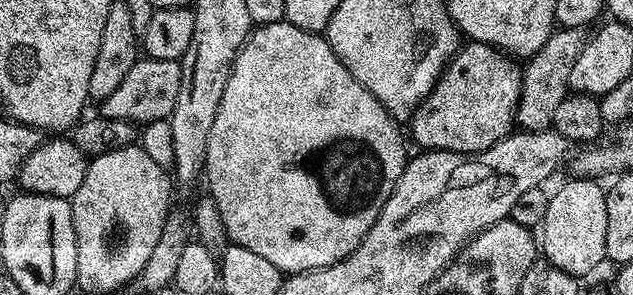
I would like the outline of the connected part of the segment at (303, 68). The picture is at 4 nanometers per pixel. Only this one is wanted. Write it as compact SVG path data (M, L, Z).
M285 21L255 26L245 45L238 50L238 56L230 70L228 85L224 85L224 97L220 97L220 109L216 109L216 121L212 121L212 133L208 137L206 150L204 180L210 186L207 187L208 193L214 198L216 209L220 209L220 217L224 221L230 243L272 261L272 265L276 265L276 269L283 273L320 269L348 257L348 253L352 253L352 249L356 249L356 245L364 241L376 217L380 217L384 201L392 197L392 189L396 189L396 181L400 181L400 173L408 162L408 154L406 155L406 147L402 144L398 127L399 124L382 108L380 101L376 101L376 97L372 97L372 93L368 93L368 89L364 89L364 85L360 85L360 81L356 81L356 77L352 77L348 69L344 69L344 65L338 60L336 53L332 53L328 41L321 34L305 31Z

